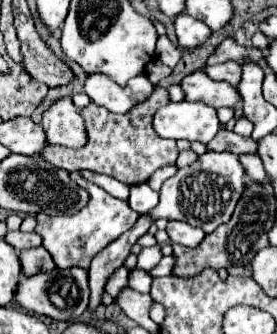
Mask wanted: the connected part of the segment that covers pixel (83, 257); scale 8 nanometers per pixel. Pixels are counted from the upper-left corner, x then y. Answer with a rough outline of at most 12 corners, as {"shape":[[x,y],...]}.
{"shape":[[71,174],[91,196],[73,216],[39,212],[35,232],[59,268],[81,266],[137,214]]}

